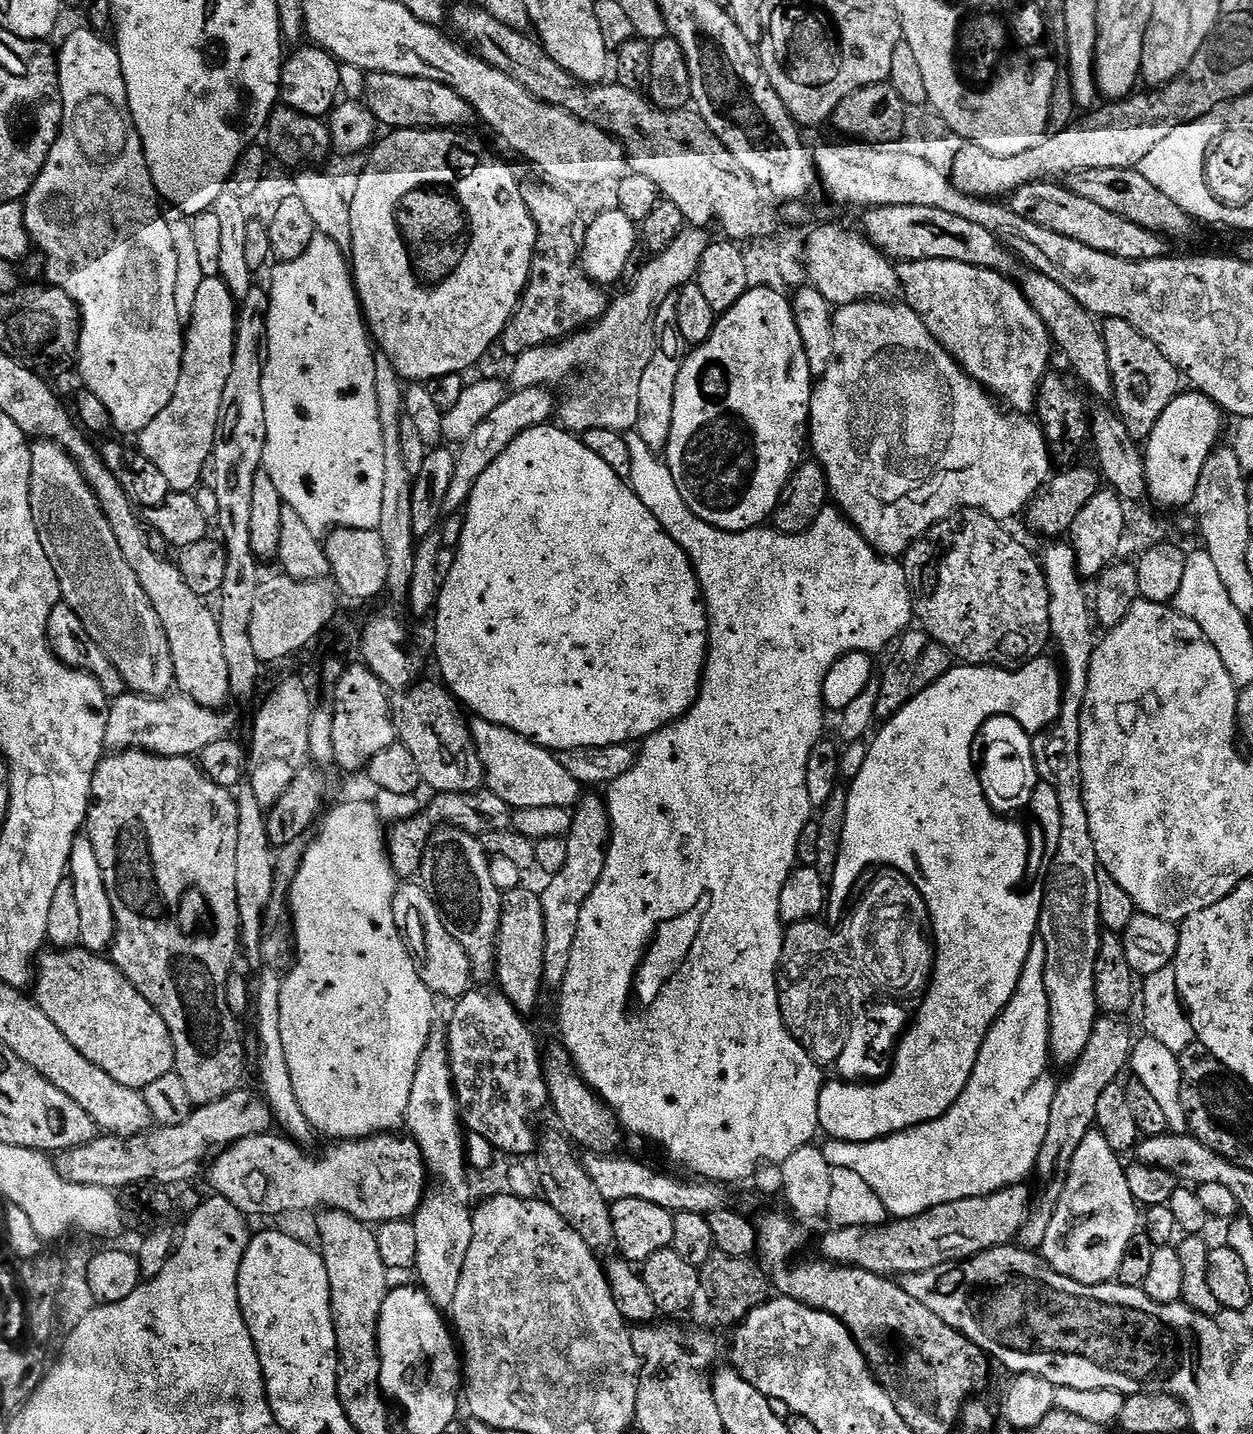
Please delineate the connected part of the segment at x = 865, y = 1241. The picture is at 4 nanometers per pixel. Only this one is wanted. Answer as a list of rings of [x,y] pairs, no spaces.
[[[1021,1182],[1018,1184],[1011,1184],[1009,1188],[1003,1188],[997,1192],[991,1192],[985,1196],[979,1196],[978,1198],[962,1198],[958,1202],[946,1202],[942,1206],[934,1206],[929,1212],[923,1212],[917,1216],[910,1216],[907,1218],[896,1218],[891,1222],[885,1222],[882,1224],[877,1224],[875,1226],[865,1226],[863,1228],[836,1228],[828,1232],[824,1236],[824,1241],[821,1242],[820,1248],[824,1253],[822,1253],[823,1259],[825,1261],[832,1261],[833,1264],[846,1264],[853,1268],[861,1268],[867,1272],[873,1272],[876,1275],[885,1276],[889,1278],[899,1278],[905,1276],[906,1274],[914,1274],[915,1272],[930,1272],[932,1273],[935,1268],[943,1268],[945,1266],[951,1265],[953,1262],[959,1262],[961,1260],[969,1260],[971,1256],[978,1255],[979,1252],[985,1252],[994,1247],[1002,1247],[1004,1245],[1011,1245],[1013,1241],[1016,1240],[1015,1236],[1019,1234],[1024,1228],[1024,1223],[1028,1220],[1028,1212],[1033,1211],[1034,1208],[1034,1192],[1028,1189],[1029,1185],[1027,1183]]]

